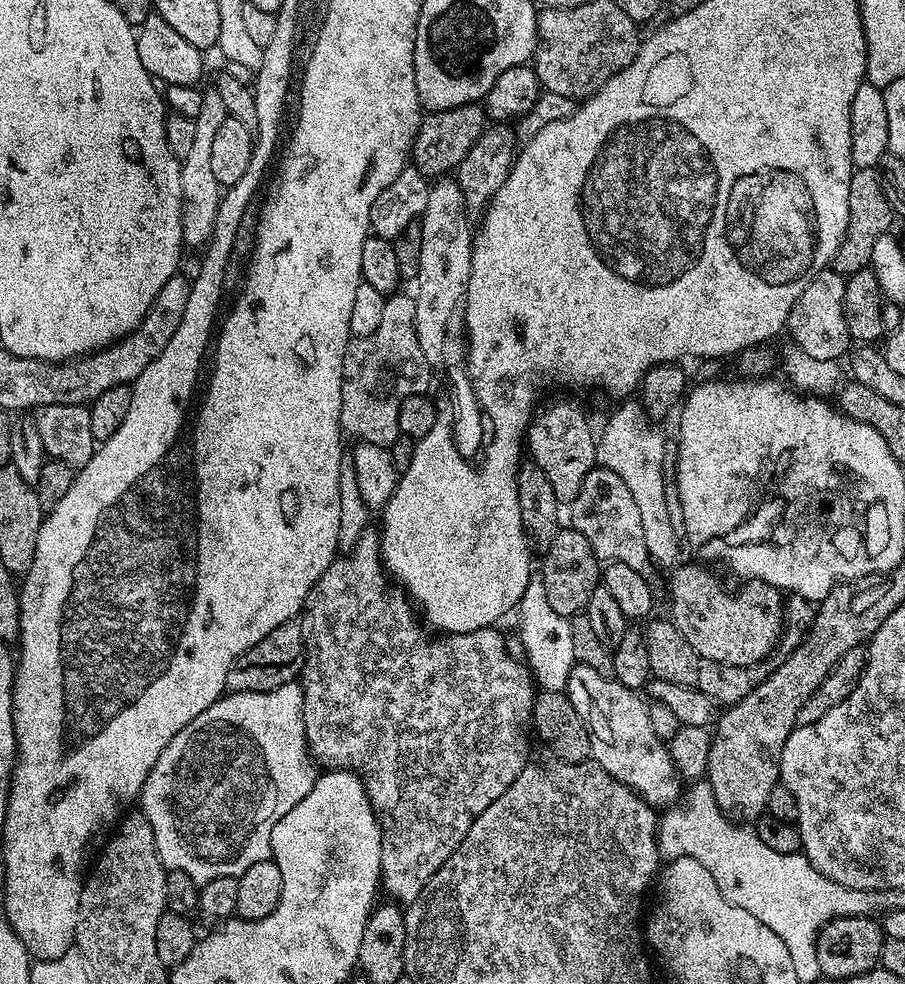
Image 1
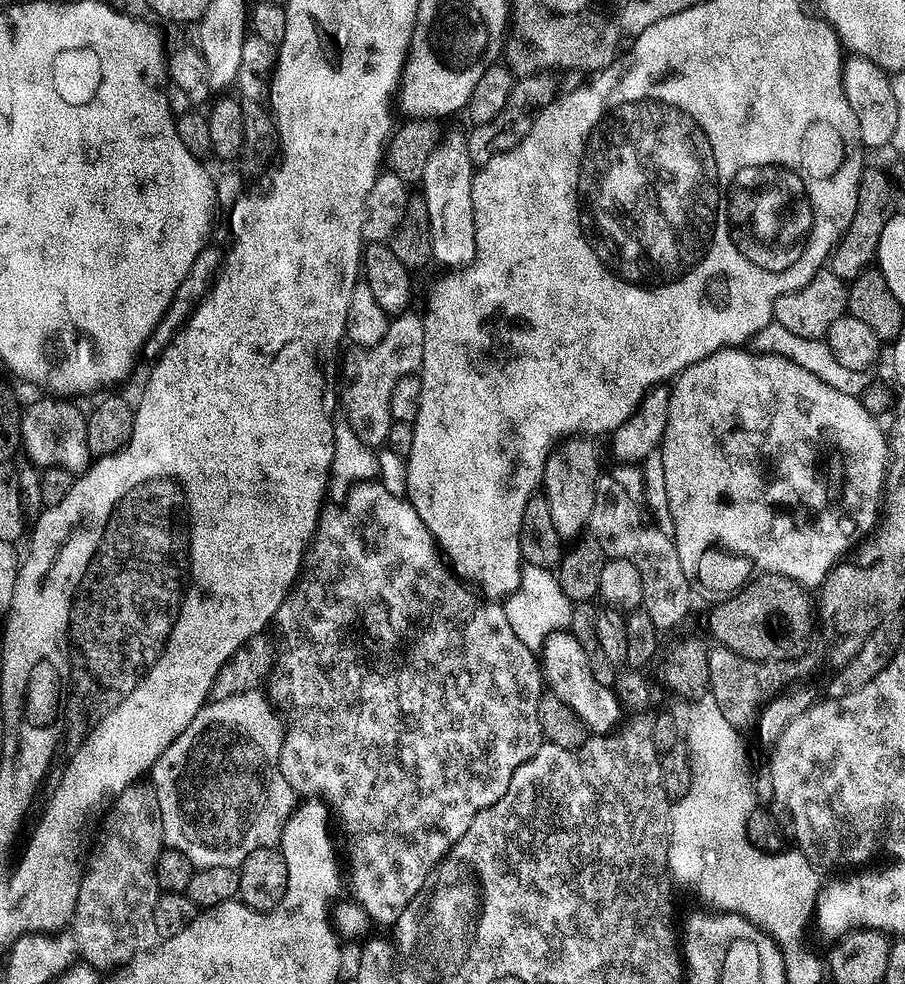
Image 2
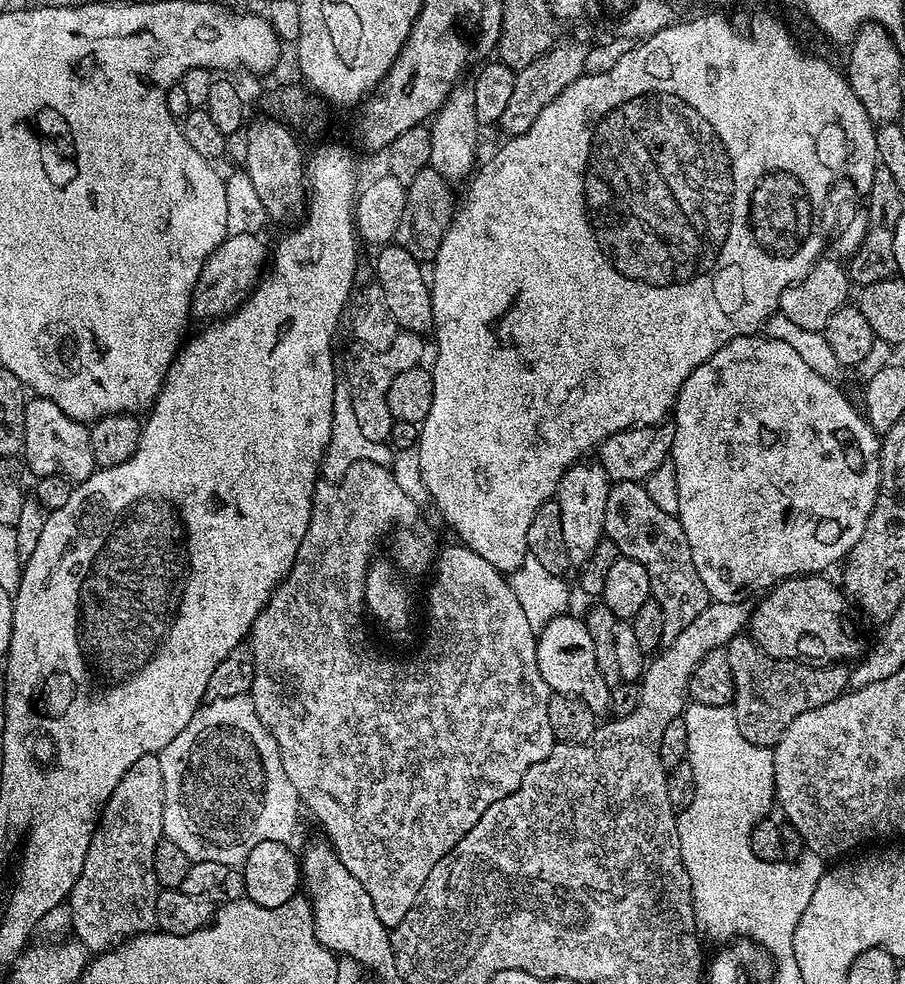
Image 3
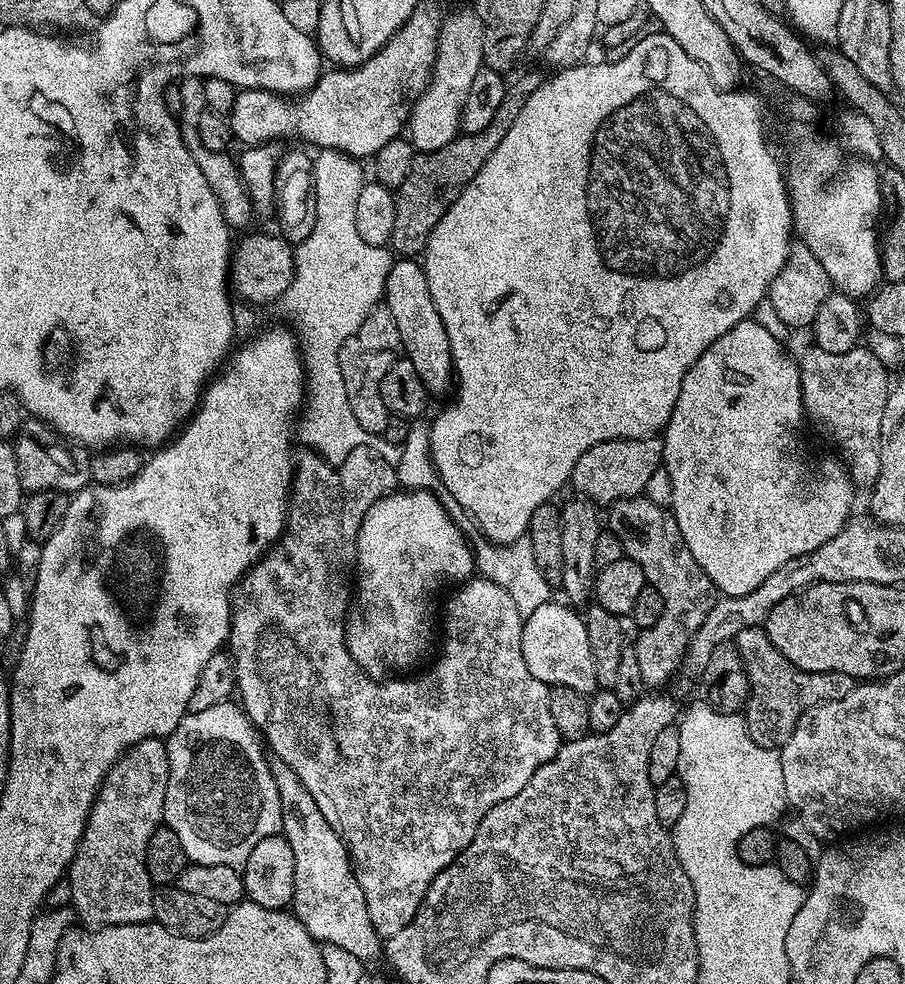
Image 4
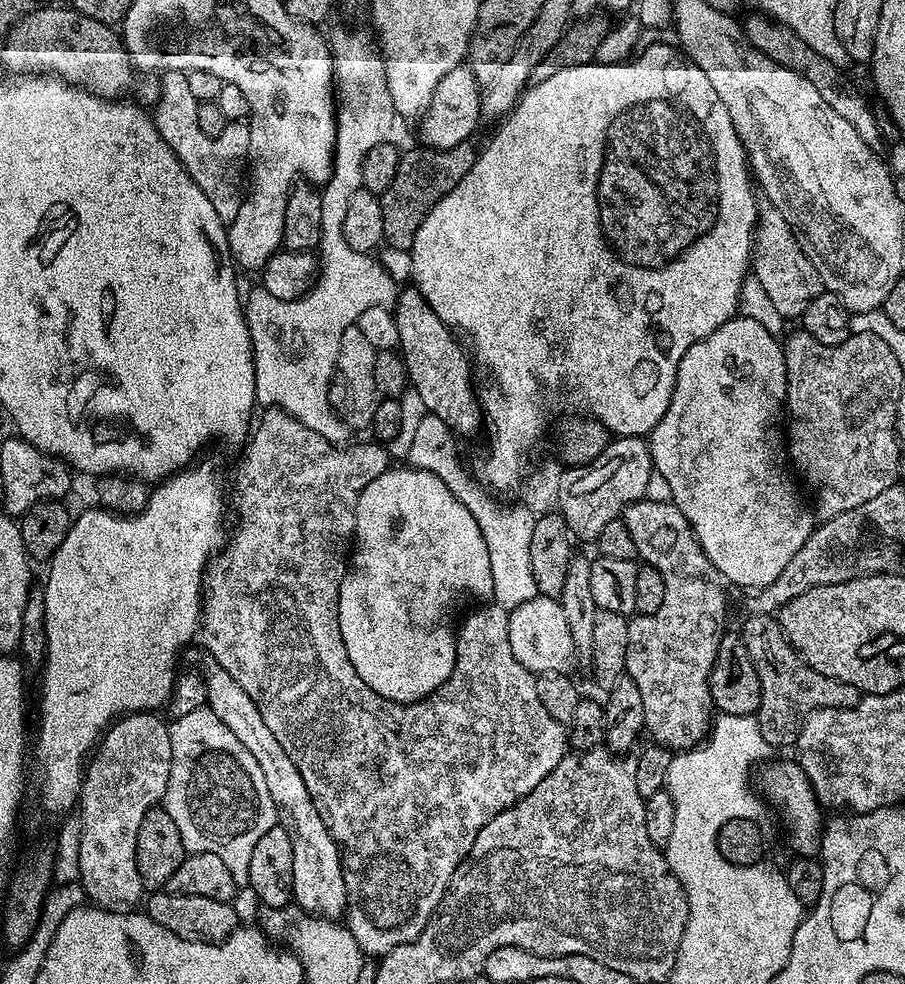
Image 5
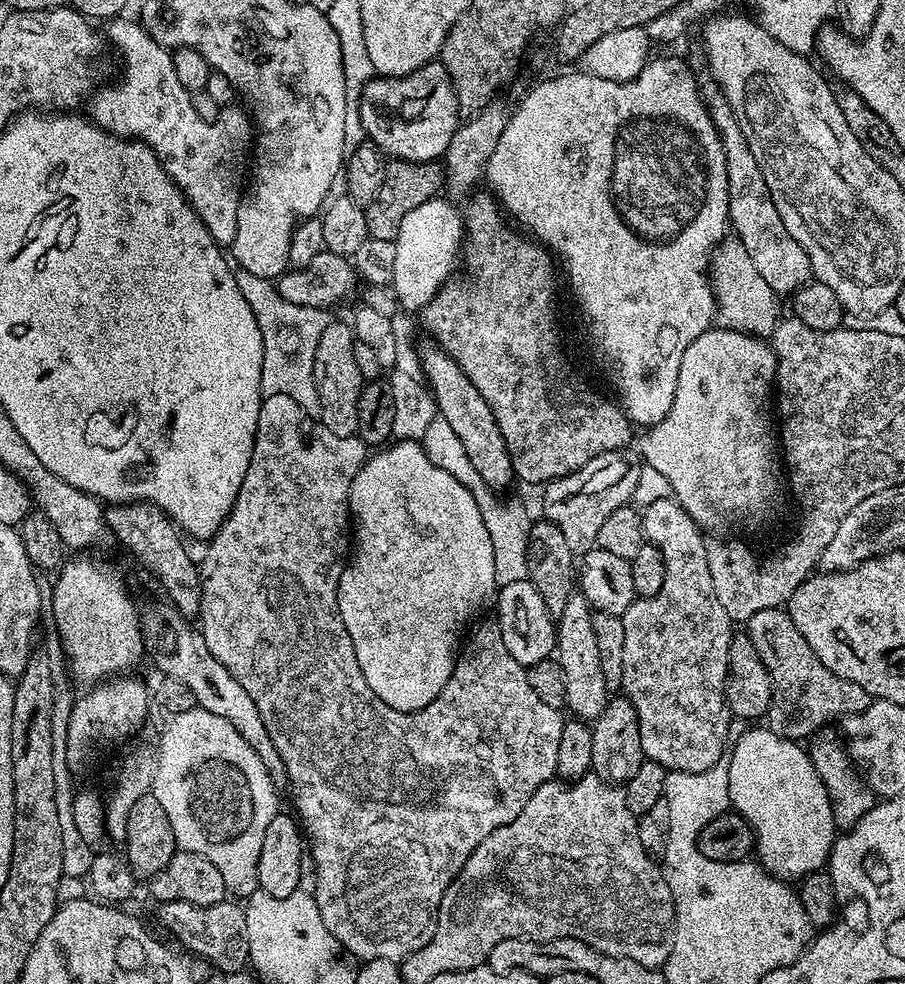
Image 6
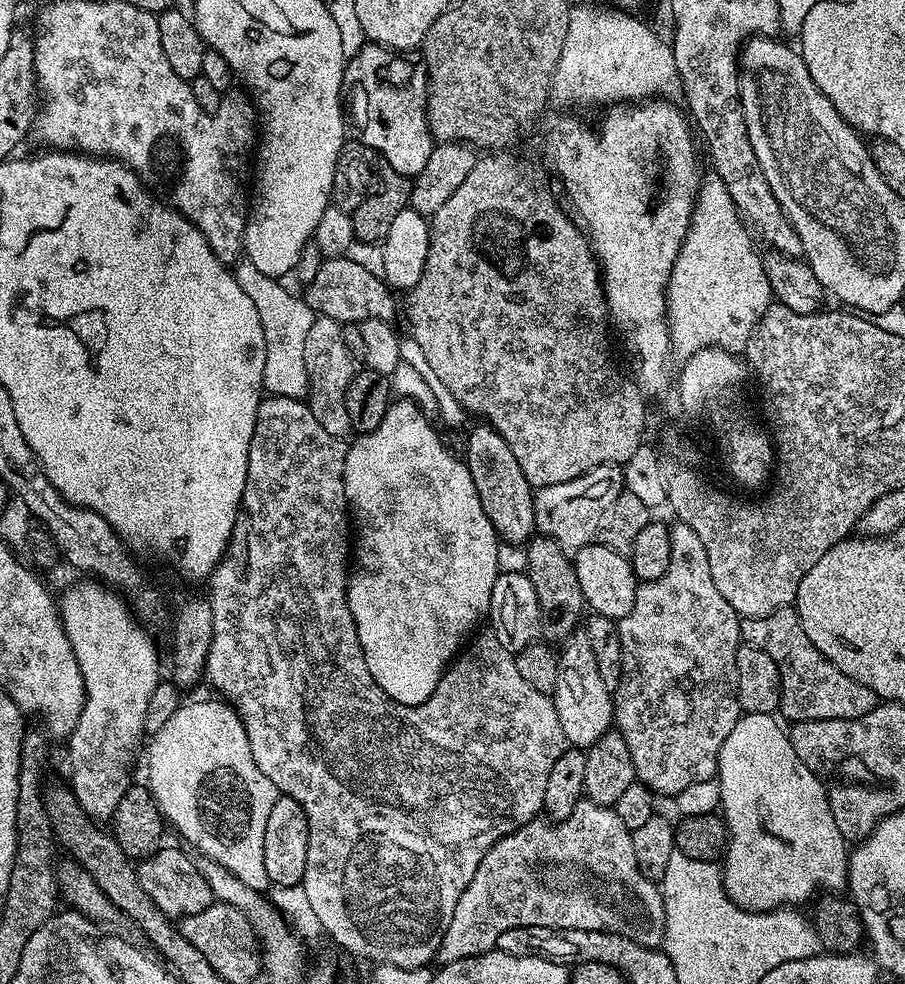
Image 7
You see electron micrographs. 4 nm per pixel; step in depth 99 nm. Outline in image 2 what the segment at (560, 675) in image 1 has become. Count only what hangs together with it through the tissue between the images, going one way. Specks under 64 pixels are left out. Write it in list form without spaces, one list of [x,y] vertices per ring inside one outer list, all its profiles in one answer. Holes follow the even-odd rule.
[[[524,564],[520,570],[520,586],[502,604],[506,622],[510,622],[518,642],[539,653],[557,634],[572,627],[573,601],[568,600],[560,586],[560,577],[553,569]]]

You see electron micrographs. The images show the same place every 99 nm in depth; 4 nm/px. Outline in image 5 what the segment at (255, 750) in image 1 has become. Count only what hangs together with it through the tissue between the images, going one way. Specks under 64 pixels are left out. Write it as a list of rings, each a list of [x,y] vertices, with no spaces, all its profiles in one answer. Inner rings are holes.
[[[206,706],[194,710],[194,714],[186,714],[186,718],[172,720],[169,734],[172,765],[162,807],[174,818],[185,853],[218,854],[218,858],[226,862],[226,870],[230,870],[237,886],[247,885],[250,854],[254,854],[255,844],[262,834],[266,834],[266,830],[278,824],[274,798],[270,798],[266,777],[258,762],[250,755],[250,750],[246,750],[246,746],[234,738],[234,730],[230,730],[230,726],[222,726],[222,718],[218,718],[218,714]]]

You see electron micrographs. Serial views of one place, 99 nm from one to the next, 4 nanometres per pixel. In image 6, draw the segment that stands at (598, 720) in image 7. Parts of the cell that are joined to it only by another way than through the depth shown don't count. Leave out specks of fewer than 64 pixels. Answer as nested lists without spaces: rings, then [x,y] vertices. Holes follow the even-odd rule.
[[[573,594],[570,602],[566,602],[566,610],[556,620],[556,650],[554,659],[562,666],[562,674],[566,678],[566,708],[572,711],[573,717],[585,722],[591,722],[602,714],[602,710],[608,705],[610,693],[606,681],[602,678],[602,661],[598,658],[598,638],[594,634],[594,622],[592,621],[593,609],[587,598],[579,594]]]

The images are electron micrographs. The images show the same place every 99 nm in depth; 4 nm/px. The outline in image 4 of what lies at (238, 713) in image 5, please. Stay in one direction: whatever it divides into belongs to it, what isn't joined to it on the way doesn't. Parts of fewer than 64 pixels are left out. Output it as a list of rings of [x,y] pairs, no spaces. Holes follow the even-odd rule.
[[[273,759],[271,761],[272,777],[278,786],[280,805],[282,806],[282,835],[290,842],[290,850],[294,850],[294,894],[290,905],[291,911],[306,926],[313,940],[321,945],[333,944],[340,946],[347,953],[363,962],[381,959],[382,940],[377,936],[370,922],[370,914],[366,914],[366,898],[362,898],[362,886],[358,886],[358,878],[352,869],[352,859],[348,857],[348,846],[344,839],[326,822],[322,810],[318,810],[318,802],[302,786],[298,774],[286,766],[286,762]]]

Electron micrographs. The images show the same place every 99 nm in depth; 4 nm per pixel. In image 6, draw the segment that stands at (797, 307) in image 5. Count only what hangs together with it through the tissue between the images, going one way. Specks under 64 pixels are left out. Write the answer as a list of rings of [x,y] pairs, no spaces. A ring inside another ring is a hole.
[[[705,79],[699,85],[700,96],[708,108],[708,116],[720,135],[722,150],[726,158],[726,182],[728,183],[728,218],[731,231],[736,239],[746,246],[746,254],[754,261],[758,274],[762,274],[766,286],[774,290],[781,298],[791,297],[804,284],[813,279],[810,258],[806,258],[806,250],[790,238],[790,230],[782,222],[782,214],[778,214],[778,206],[774,206],[774,198],[766,186],[766,178],[762,178],[762,170],[758,170],[758,162],[754,162],[754,154],[746,143],[746,136],[738,126],[738,118],[734,118],[734,110],[726,102],[715,80]]]

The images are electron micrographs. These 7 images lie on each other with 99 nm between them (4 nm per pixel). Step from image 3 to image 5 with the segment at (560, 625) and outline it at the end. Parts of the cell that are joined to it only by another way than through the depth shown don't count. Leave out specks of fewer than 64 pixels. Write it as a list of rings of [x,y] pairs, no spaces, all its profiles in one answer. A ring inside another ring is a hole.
[[[536,595],[530,602],[522,602],[522,606],[511,609],[508,614],[510,622],[510,650],[514,650],[514,658],[526,666],[534,674],[541,672],[568,672],[572,659],[578,653],[574,646],[574,638],[570,638],[570,626],[566,623],[559,599],[555,596]]]

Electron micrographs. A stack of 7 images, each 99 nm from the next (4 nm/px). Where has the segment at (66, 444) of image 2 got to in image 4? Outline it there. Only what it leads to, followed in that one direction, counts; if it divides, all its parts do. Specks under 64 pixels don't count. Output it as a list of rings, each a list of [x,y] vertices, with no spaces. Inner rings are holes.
[[[35,418],[21,423],[14,440],[18,474],[25,493],[54,490],[75,494],[88,487],[92,478],[92,456],[83,444],[69,442],[53,432],[51,427]]]

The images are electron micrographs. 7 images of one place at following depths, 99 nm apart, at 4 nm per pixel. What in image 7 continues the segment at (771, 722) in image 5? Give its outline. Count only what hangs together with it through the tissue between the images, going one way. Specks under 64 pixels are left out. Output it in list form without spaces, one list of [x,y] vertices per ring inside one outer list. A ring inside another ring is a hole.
[[[795,607],[779,608],[768,616],[741,619],[740,635],[743,643],[758,646],[758,650],[766,650],[766,654],[774,658],[774,666],[778,666],[780,675],[778,712],[785,721],[857,720],[876,708],[878,697],[874,690],[842,674],[842,670],[838,670],[838,666],[834,666],[834,662],[824,657],[818,646],[806,638]]]

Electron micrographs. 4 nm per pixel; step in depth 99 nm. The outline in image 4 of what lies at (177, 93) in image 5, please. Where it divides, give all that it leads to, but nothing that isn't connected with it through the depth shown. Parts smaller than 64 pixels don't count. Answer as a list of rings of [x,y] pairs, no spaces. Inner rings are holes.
[[[186,76],[179,81],[180,93],[182,94],[182,110],[178,117],[180,132],[184,136],[186,146],[192,151],[194,162],[202,174],[206,174],[206,182],[214,190],[214,194],[220,203],[222,218],[227,222],[229,229],[244,228],[254,219],[254,211],[250,194],[244,185],[243,178],[240,176],[237,161],[229,155],[228,152],[211,152],[206,150],[200,144],[198,138],[198,118],[206,111],[206,90],[204,89],[204,80],[198,76]]]

